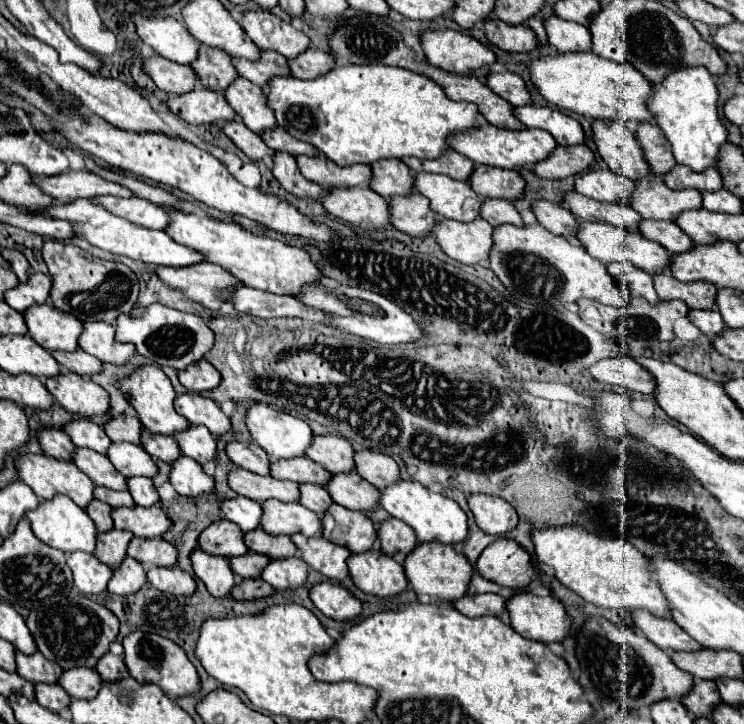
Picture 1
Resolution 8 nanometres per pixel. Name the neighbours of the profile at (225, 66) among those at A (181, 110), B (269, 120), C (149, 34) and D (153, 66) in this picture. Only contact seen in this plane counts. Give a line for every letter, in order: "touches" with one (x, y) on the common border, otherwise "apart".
A: touches (212, 89)
B: touches (232, 83)
C: touches (198, 56)
D: touches (197, 74)

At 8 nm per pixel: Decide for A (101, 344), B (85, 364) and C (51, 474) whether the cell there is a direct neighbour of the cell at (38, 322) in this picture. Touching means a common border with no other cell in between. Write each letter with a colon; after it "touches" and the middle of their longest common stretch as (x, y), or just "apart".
A: touches (80, 335)
B: touches (65, 351)
C: apart

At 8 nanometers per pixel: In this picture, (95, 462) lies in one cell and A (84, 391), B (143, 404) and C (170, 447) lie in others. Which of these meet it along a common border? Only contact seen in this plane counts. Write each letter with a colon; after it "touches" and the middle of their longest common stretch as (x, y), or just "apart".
A: apart
B: apart
C: apart

